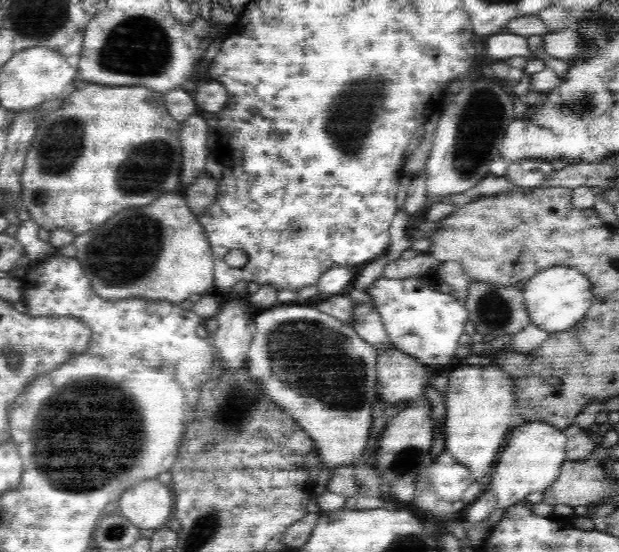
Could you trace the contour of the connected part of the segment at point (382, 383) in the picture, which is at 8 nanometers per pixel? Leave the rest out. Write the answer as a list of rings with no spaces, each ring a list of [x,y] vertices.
[[[393,346],[377,352],[377,399],[386,401],[388,405],[418,401],[424,388],[432,381],[430,372],[436,366],[424,364]]]

